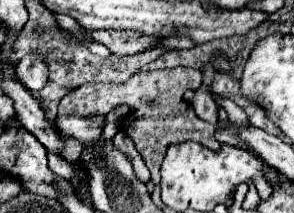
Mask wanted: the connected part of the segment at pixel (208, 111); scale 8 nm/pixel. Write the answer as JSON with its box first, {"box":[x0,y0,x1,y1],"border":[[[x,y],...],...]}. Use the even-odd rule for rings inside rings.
{"box":[190,68,218,126],"border":[[[204,68],[204,82],[202,82],[200,90],[196,90],[194,100],[192,100],[190,104],[192,104],[194,112],[196,112],[202,120],[206,120],[206,122],[218,126],[218,106],[216,106],[216,102],[212,100],[212,96],[208,94],[208,90],[210,90],[210,80],[212,80],[214,74],[216,74],[216,72],[214,72],[212,68]]]}

